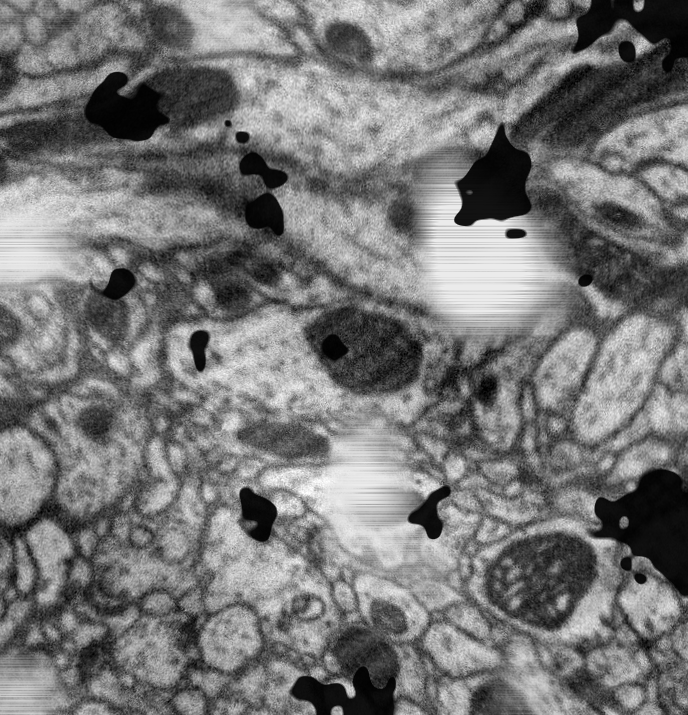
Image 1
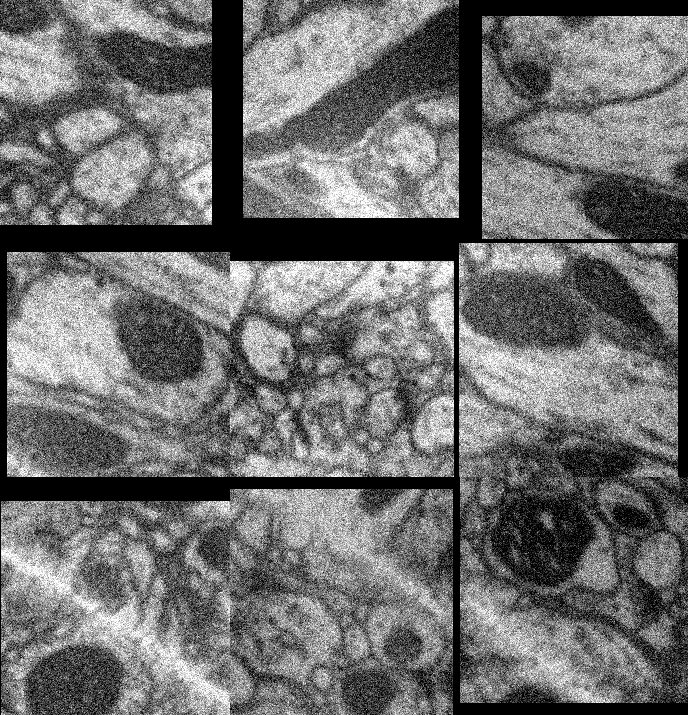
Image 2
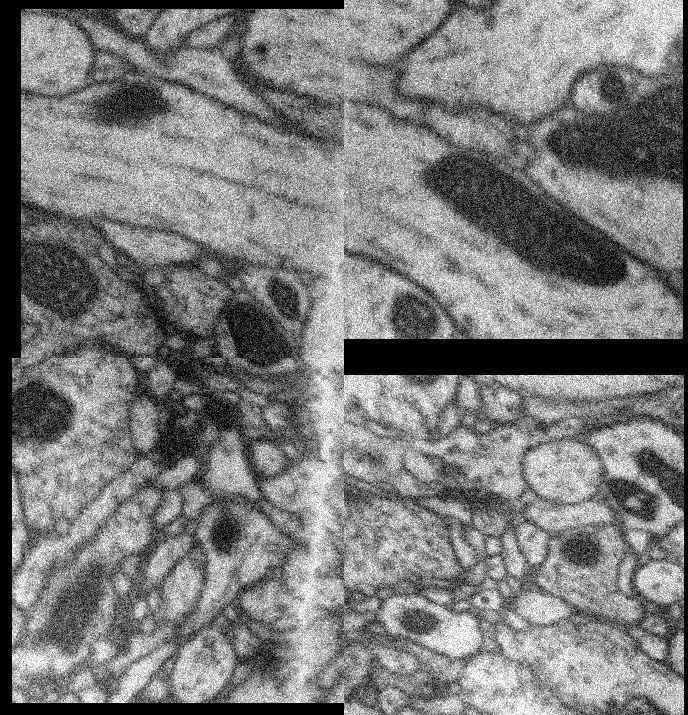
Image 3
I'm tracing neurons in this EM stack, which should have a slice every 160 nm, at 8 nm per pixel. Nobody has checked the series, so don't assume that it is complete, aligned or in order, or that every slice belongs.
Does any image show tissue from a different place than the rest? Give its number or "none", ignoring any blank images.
none

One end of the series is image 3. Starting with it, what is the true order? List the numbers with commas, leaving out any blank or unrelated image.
3, 2, 1

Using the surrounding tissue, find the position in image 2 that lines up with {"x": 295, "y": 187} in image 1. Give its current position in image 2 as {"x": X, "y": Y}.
{"x": 516, "y": 181}

